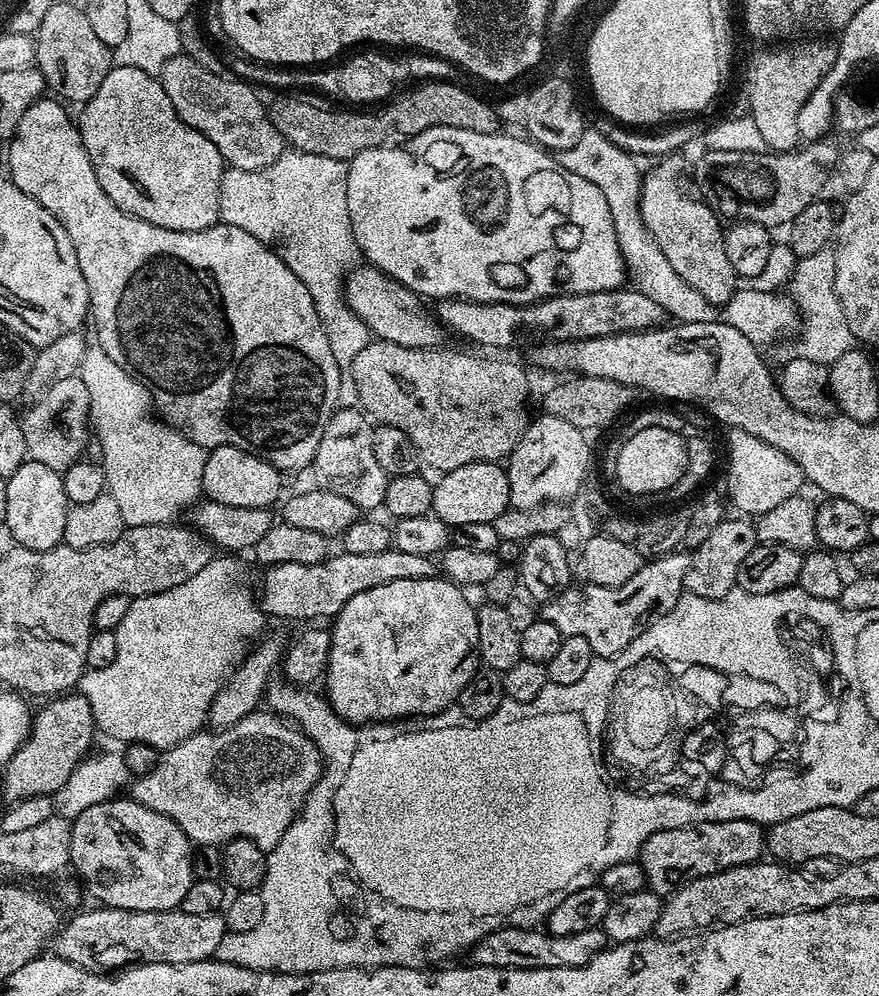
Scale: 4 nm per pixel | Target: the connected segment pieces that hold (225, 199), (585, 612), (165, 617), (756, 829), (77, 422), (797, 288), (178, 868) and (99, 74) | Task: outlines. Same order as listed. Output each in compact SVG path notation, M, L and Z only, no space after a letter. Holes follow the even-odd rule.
M285 150L273 164L255 174L225 174L220 183L220 220L238 226L238 230L246 230L246 234L254 234L254 238L267 244L298 274L306 290L310 290L310 298L314 298L318 318L326 330L326 342L330 342L334 362L338 362L339 403L352 406L360 398L352 363L374 337L344 297L344 282L358 264L358 249L346 202L347 181L345 161Z
M684 550L669 552L666 556L649 559L626 582L617 588L594 586L585 583L584 588L569 586L552 597L542 608L542 619L554 622L565 636L586 638L597 657L616 656L634 638L644 635L650 625L662 619L685 595L684 575L692 561L691 555Z
M232 554L217 555L206 566L202 566L202 570L194 574L194 578L182 582L182 586L174 586L158 594L145 594L133 599L130 610L126 612L126 618L122 618L122 622L114 629L118 638L118 658L114 658L114 662L110 662L110 666L105 668L88 668L78 685L79 695L84 696L86 702L90 702L90 710L96 719L96 727L101 733L105 732L106 735L113 736L116 740L124 740L125 745L145 744L154 746L157 750L167 750L205 727L208 711L214 698L228 679L236 673L236 668L244 661L250 645L261 635L259 632L263 630L264 620L266 621L266 613L260 607L257 593L248 589L248 576L244 573L243 566L236 560L239 559Z
M719 820L650 834L640 847L638 863L644 871L647 887L661 898L667 898L691 880L718 874L734 866L757 863L765 852L766 832L761 825L753 820Z
M79 375L62 378L46 390L46 394L31 405L32 409L22 416L22 434L26 438L27 459L38 462L42 466L50 466L50 470L63 474L74 462L78 462L85 455L90 439L90 390L86 390L86 382L82 382Z
M831 247L797 259L796 268L786 285L786 295L796 306L800 332L796 345L790 350L792 356L810 358L810 362L831 366L842 354L854 348L850 322L846 322L846 314L842 314L842 302L838 302L834 286L835 273L836 254Z
M113 798L102 802L98 806L90 806L90 810L82 810L78 818L72 821L72 837L70 838L70 858L72 859L71 867L76 868L76 872L82 879L83 887L92 894L96 902L99 902L105 908L125 908L126 910L154 910L155 912L171 912L179 909L182 898L186 898L186 890L190 890L194 879L192 874L192 853L194 851L193 841L188 839L188 835L175 824L166 814L150 810L142 806L136 800L131 798Z
M59 2L46 12L41 25L34 33L36 41L35 67L44 75L45 85L52 88L61 101L69 105L83 106L90 97L98 94L98 86L102 86L102 78L110 74L114 66L113 49L106 46L94 34L90 27L90 18L86 18L83 7ZM72 103L72 104L71 104Z

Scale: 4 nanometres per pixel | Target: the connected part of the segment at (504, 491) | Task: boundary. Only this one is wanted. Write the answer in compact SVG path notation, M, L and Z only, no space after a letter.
M499 463L467 464L445 472L435 481L432 490L432 512L450 526L486 522L491 524L498 514L509 511L510 482L508 473Z

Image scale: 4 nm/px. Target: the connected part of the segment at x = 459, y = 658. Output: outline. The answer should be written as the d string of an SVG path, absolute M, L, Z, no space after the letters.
M441 579L441 584L436 582L409 582L399 580L390 582L386 586L374 586L374 590L362 590L362 594L354 594L346 606L334 617L331 625L332 645L330 646L330 658L328 659L328 670L326 673L326 699L331 704L334 711L348 721L349 724L357 726L372 726L377 722L392 722L388 720L400 720L403 716L434 716L437 712L443 712L445 708L455 705L460 699L462 686L470 682L470 678L475 674L478 665L481 663L480 647L478 646L478 622L476 621L476 608L466 597L461 589L453 584L451 580Z

